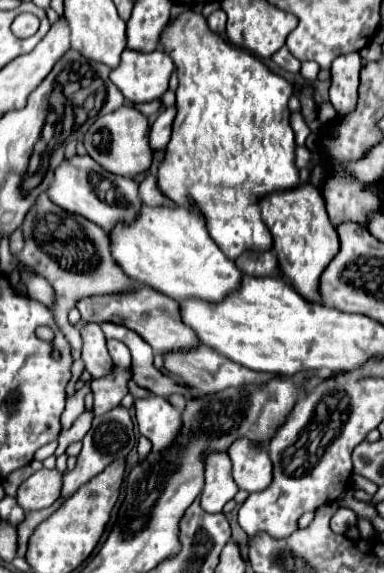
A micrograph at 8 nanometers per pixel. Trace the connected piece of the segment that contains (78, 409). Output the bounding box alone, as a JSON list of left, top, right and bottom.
[61,384,91,429]

